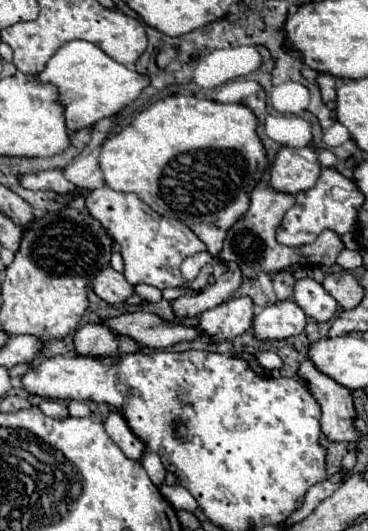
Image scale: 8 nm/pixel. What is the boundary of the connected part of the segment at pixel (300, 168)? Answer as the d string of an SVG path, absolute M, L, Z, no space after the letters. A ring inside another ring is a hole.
M281 148L271 164L271 188L285 194L299 194L315 186L321 166L317 152L305 148Z

